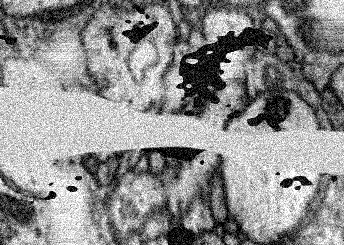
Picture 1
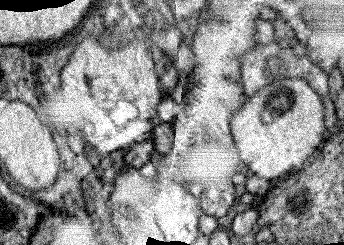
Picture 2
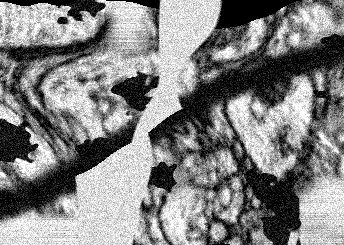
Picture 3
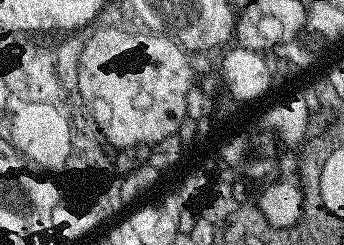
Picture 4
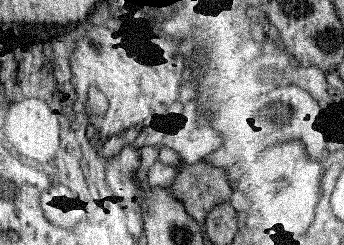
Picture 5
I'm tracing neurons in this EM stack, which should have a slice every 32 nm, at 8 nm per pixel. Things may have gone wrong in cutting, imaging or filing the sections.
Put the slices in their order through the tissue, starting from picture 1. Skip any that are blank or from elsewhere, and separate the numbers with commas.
1, 2, 3, 4, 5

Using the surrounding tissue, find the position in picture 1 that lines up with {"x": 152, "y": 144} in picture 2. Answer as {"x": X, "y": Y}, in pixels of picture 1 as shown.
{"x": 165, "y": 101}

